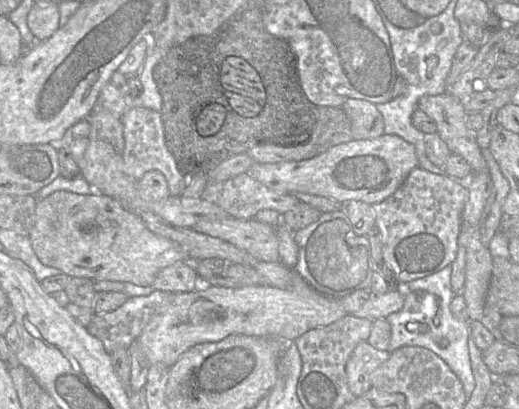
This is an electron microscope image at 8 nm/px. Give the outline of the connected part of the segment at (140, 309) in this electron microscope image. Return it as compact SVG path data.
M155 290L147 296L129 297L112 312L93 314L86 329L103 343L109 355L119 348L128 349L152 316L171 301L172 294L176 293Z

